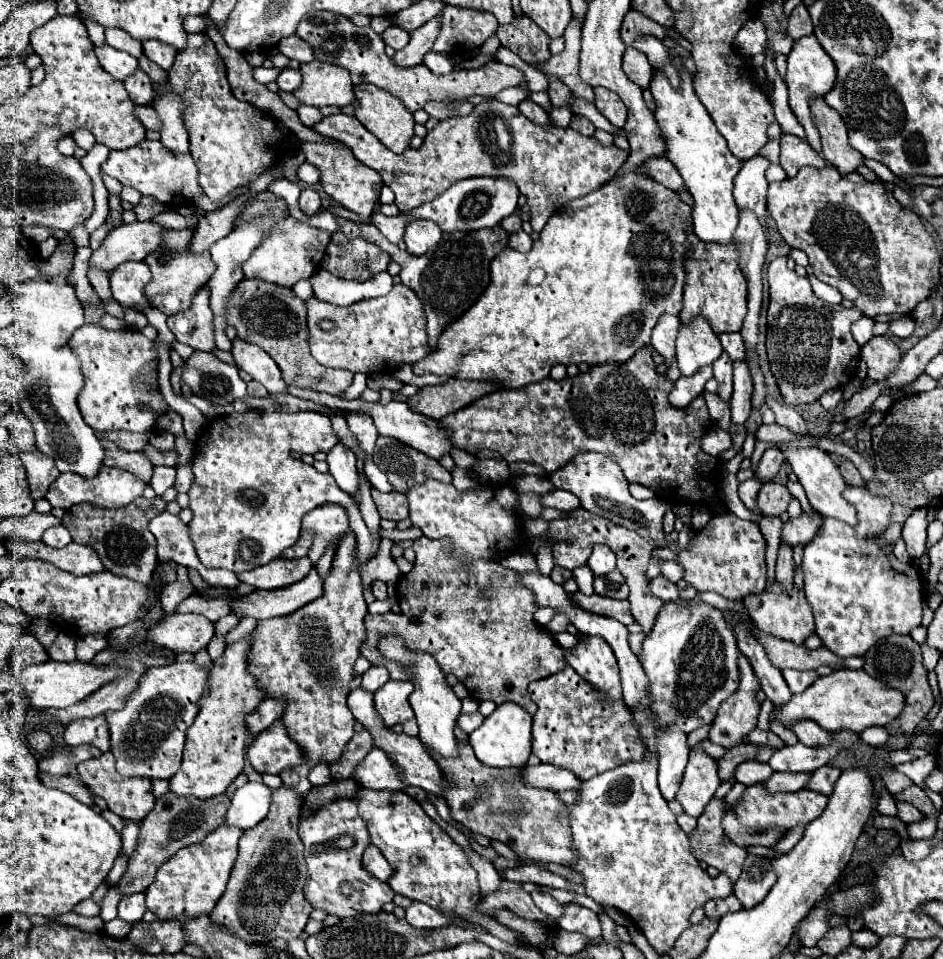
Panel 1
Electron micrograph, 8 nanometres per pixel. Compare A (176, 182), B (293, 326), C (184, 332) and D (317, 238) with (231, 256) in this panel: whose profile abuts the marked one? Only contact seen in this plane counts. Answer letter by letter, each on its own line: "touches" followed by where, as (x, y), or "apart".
A: apart
B: touches (227, 300)
C: touches (211, 319)
D: touches (259, 246)

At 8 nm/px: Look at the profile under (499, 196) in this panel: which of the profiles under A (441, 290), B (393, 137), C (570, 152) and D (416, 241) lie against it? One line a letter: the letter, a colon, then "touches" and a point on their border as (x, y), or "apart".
A: touches (471, 230)
B: apart
C: touches (470, 177)
D: touches (428, 219)

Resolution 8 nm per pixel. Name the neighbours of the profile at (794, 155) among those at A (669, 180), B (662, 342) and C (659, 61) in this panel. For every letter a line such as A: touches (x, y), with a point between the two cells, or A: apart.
A: apart
B: apart
C: apart

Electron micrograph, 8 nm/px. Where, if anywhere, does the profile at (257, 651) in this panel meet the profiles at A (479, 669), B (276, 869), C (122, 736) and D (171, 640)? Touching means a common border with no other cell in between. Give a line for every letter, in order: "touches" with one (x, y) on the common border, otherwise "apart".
A: touches (365, 633)
B: touches (293, 790)
C: apart
D: apart

